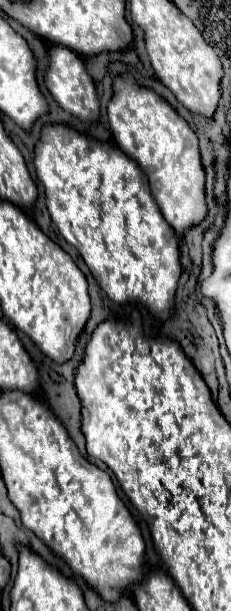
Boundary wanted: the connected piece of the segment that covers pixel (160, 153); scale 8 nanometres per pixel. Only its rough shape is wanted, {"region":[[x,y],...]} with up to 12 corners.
{"region":[[131,76],[107,106],[117,146],[181,236],[205,218],[189,124]]}

